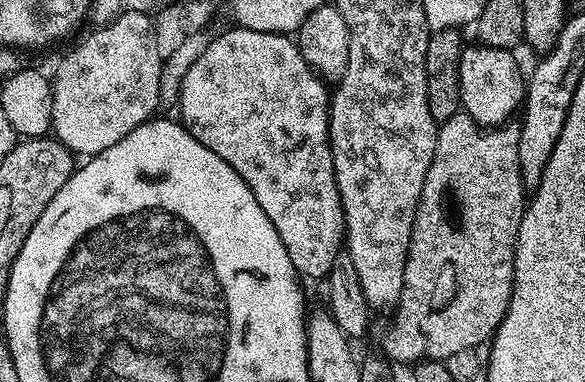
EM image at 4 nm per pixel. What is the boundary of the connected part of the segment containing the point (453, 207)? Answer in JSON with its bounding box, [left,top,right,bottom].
[382,111,525,363]

